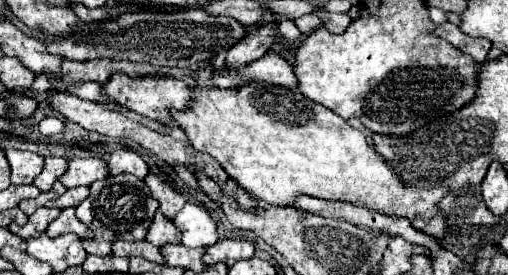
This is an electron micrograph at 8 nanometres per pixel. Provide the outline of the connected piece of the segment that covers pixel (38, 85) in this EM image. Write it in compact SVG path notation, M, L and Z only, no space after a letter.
M36 76L36 80L34 80L34 84L32 84L32 88L30 90L16 90L16 92L22 92L22 94L32 94L32 92L46 92L46 90L50 90L52 88L52 84L46 80L46 76Z

